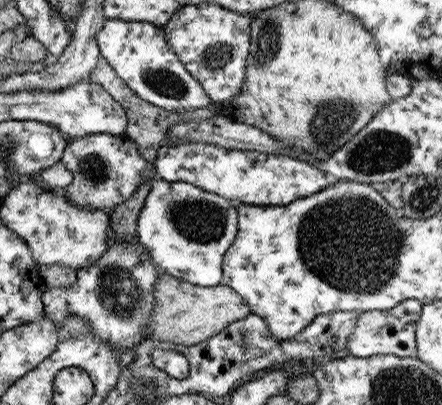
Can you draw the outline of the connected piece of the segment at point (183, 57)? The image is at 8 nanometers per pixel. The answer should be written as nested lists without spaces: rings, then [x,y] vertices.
[[[214,3],[184,5],[172,15],[172,18],[162,27],[166,42],[174,53],[184,63],[186,70],[194,79],[202,83],[202,87],[214,103],[231,102],[242,90],[246,78],[246,61],[250,54],[251,25],[254,14],[236,13],[232,9]]]

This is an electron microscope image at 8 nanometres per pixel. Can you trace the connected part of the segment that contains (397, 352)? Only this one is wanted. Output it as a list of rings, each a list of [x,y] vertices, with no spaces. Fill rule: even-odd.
[[[407,299],[384,311],[366,311],[356,321],[354,331],[348,336],[350,355],[368,358],[374,355],[394,355],[398,358],[416,358],[416,326],[423,305],[415,299]]]

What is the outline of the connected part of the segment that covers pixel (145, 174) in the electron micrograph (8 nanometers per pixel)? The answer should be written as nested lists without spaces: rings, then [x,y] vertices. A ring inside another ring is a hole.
[[[98,134],[69,139],[60,159],[73,176],[69,186],[60,190],[60,196],[90,212],[102,210],[109,216],[116,206],[132,198],[144,180],[158,178],[155,163],[142,157],[136,142],[126,135]]]

